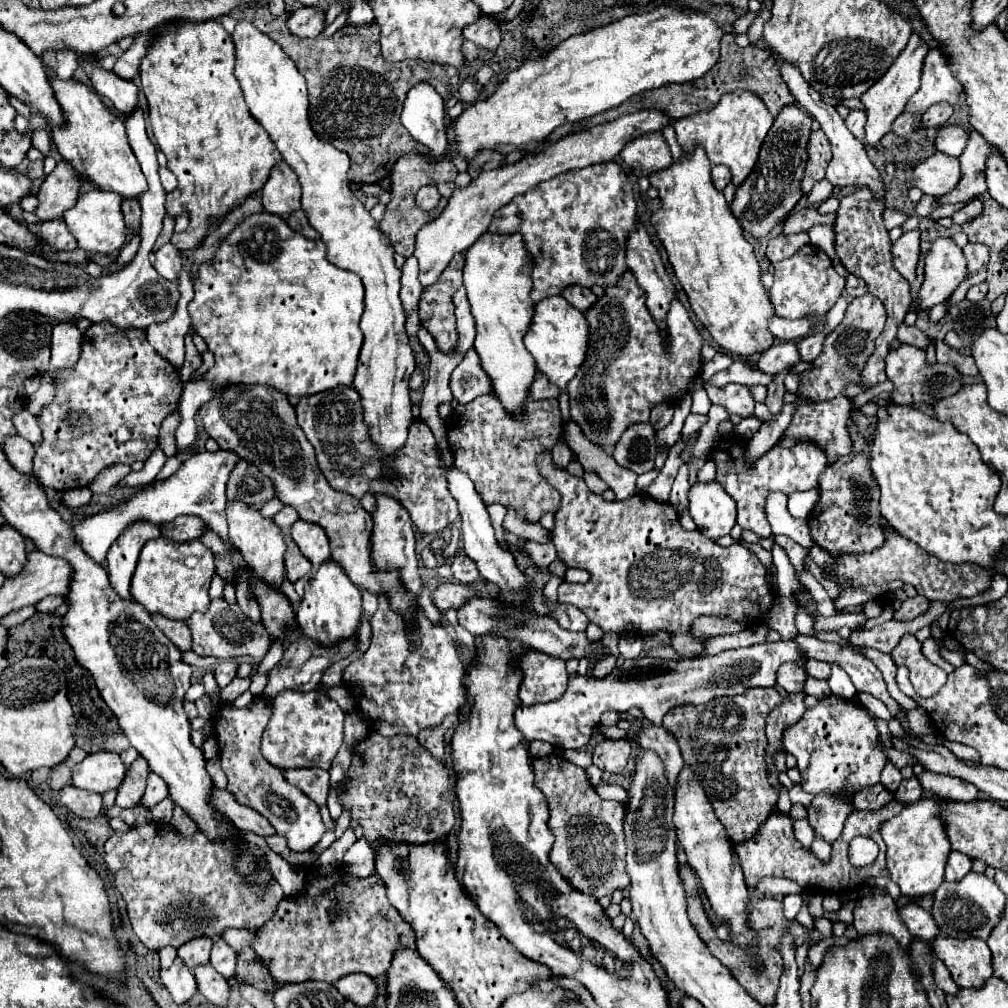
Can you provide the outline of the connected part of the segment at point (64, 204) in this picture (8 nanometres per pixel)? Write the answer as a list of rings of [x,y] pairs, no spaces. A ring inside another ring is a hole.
[[[59,160],[55,170],[45,178],[45,182],[37,192],[39,206],[35,214],[41,220],[61,218],[65,210],[75,206],[79,198],[79,188],[81,188],[81,178],[75,172],[75,168],[69,162]]]

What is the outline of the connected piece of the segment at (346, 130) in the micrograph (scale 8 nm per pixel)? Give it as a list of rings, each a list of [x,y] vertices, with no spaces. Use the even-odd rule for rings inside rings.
[[[259,6],[255,12],[255,26],[273,38],[283,52],[297,64],[297,70],[307,80],[309,90],[309,122],[315,134],[321,140],[331,140],[331,144],[339,150],[345,150],[351,158],[349,180],[357,184],[373,184],[381,182],[391,174],[393,164],[403,154],[425,154],[427,148],[415,140],[411,134],[403,130],[399,120],[401,106],[405,102],[405,94],[415,86],[421,78],[417,72],[457,72],[447,64],[433,64],[431,60],[405,60],[405,62],[387,62],[381,56],[379,34],[381,28],[371,22],[367,26],[345,26],[337,30],[333,36],[317,36],[317,38],[297,38],[289,32],[287,20],[291,16],[291,8],[283,14],[273,16],[267,6]]]

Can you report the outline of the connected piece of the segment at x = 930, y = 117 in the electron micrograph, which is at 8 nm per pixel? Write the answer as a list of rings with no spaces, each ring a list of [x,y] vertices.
[[[939,102],[939,104],[933,104],[929,106],[929,110],[923,114],[923,128],[939,128],[943,126],[953,114],[953,108],[947,104],[947,102]]]

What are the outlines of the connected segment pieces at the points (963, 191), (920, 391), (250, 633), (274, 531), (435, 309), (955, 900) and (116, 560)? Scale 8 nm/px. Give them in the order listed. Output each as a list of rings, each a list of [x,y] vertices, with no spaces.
[[[979,132],[969,134],[969,144],[967,150],[961,154],[961,182],[959,186],[951,192],[939,198],[939,204],[955,204],[955,202],[965,202],[971,200],[973,196],[979,196],[987,192],[985,184],[985,162],[991,154],[989,144],[983,140]]]
[[[903,344],[899,350],[889,352],[889,356],[885,358],[887,362],[887,378],[895,384],[893,392],[891,392],[891,400],[899,406],[933,406],[935,402],[939,402],[941,398],[953,396],[963,388],[963,374],[951,366],[951,364],[929,364],[925,358],[925,350],[911,346],[911,344]]]
[[[213,598],[207,612],[191,614],[187,626],[193,634],[193,652],[197,652],[199,656],[215,656],[223,660],[251,656],[253,660],[259,662],[273,644],[263,622],[251,622],[239,610],[239,604],[229,604],[225,598]]]
[[[227,502],[227,522],[229,522],[231,544],[241,552],[249,570],[259,580],[263,580],[265,584],[279,590],[285,580],[285,564],[283,564],[285,540],[281,536],[281,530],[273,524],[273,520],[263,518],[255,508],[249,508],[243,502]]]
[[[453,256],[449,266],[443,270],[439,280],[423,290],[419,302],[421,324],[431,332],[441,352],[453,350],[457,342],[455,314],[453,314],[453,294],[463,282],[463,256]]]
[[[967,874],[961,882],[943,882],[939,890],[935,892],[935,904],[933,904],[933,918],[937,926],[941,928],[943,936],[953,938],[981,938],[987,940],[991,930],[999,924],[999,918],[1005,910],[1007,896],[999,890],[995,880],[989,880],[985,874]]]
[[[135,522],[133,526],[127,526],[123,534],[115,540],[107,554],[107,568],[109,568],[109,580],[113,590],[121,598],[131,598],[129,594],[129,582],[133,576],[133,570],[137,566],[139,552],[143,544],[151,538],[161,536],[161,524],[153,522]]]

